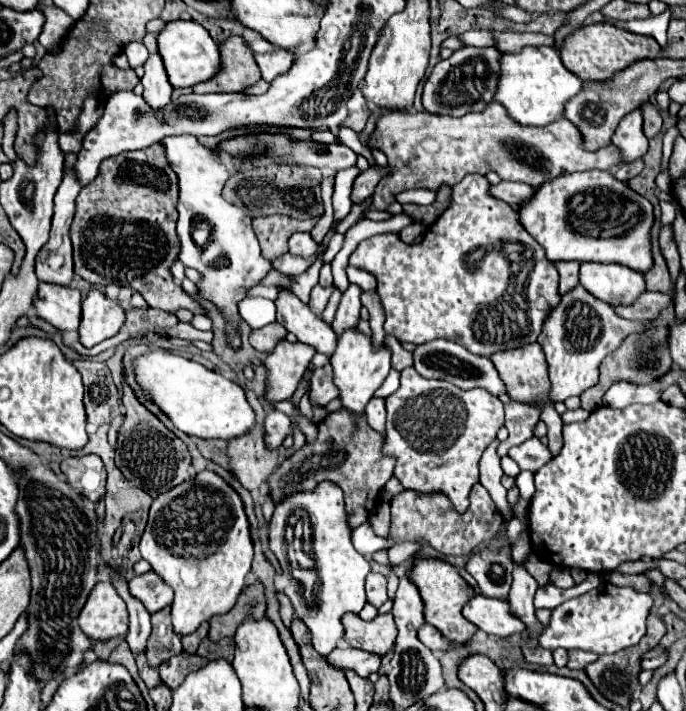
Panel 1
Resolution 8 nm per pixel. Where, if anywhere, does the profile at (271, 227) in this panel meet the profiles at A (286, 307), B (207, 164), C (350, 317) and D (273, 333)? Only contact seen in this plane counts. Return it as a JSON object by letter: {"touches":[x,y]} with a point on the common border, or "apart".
{"A":"apart","B":{"touches":[258,241]},"C":"apart","D":"apart"}

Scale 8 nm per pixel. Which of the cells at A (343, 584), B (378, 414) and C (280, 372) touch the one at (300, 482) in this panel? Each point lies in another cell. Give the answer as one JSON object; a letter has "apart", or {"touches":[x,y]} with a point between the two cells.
{"A":{"touches":[314,490]},"B":{"touches":[371,427]},"C":"apart"}

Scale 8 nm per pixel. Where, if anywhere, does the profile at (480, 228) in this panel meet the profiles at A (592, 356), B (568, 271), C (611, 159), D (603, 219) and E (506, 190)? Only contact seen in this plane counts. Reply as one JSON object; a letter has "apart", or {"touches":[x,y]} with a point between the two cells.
{"A":{"touches":[547,317]},"B":{"touches":[559,278]},"C":{"touches":[466,176]},"D":{"touches":[533,238]},"E":{"touches":[499,199]}}

